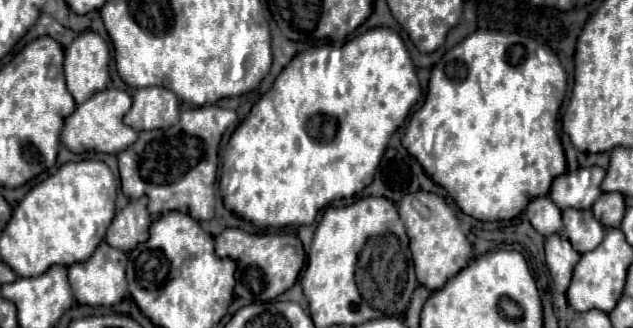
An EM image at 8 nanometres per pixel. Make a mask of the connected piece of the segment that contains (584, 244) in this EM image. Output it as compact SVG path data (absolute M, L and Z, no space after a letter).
M567 209L563 211L563 233L579 253L593 251L605 237L605 227L591 215L591 209L587 211L575 211Z

